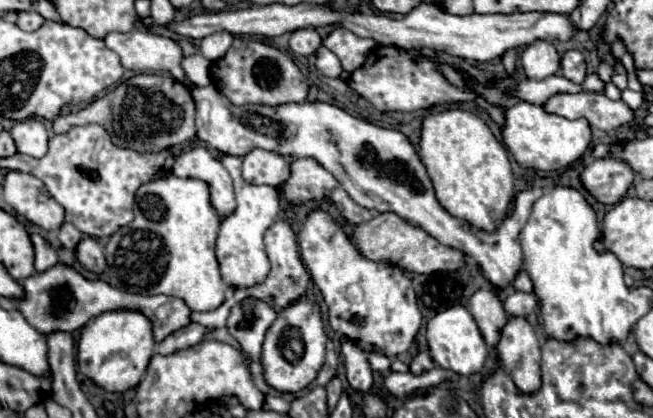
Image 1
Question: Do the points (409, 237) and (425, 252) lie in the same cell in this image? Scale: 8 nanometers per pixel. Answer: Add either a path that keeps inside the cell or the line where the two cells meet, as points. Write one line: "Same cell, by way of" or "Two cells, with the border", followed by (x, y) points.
Same cell, by way of (418, 246)

